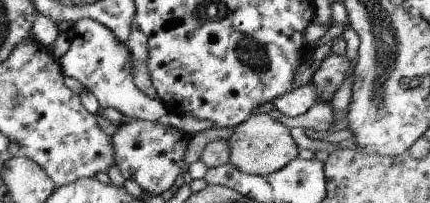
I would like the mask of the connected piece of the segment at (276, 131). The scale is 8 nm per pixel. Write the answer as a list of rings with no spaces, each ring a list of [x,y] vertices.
[[[265,109],[237,124],[228,142],[230,162],[243,173],[256,176],[266,176],[273,172],[279,172],[280,169],[285,168],[295,160],[297,153],[299,153],[293,137],[289,135],[287,126],[267,114]]]

